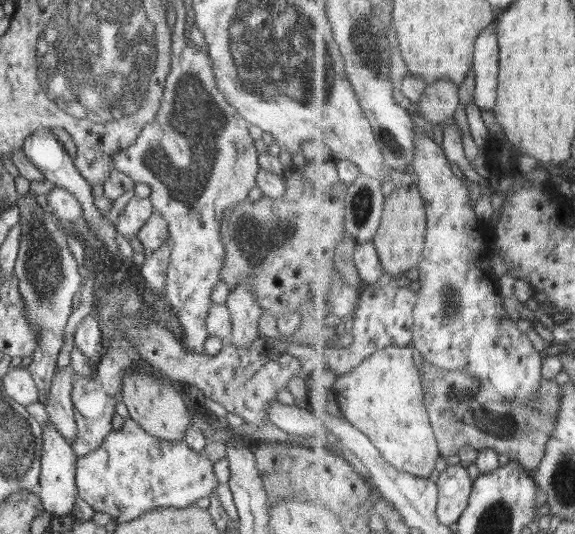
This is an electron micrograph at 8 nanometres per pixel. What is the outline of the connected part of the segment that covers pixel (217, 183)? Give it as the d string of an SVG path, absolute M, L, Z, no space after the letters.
M182 41L182 49L176 53L174 51L174 57L172 57L172 66L170 68L169 74L167 75L167 80L165 81L163 98L161 99L160 109L157 111L157 116L154 117L152 122L148 122L140 133L140 136L136 139L136 142L132 143L132 146L128 146L118 153L113 155L114 169L121 171L132 178L135 184L146 184L151 187L151 194L149 195L149 200L153 205L154 211L160 212L164 219L167 221L169 227L169 234L171 238L169 239L169 250L170 259L169 266L167 269L167 278L165 285L165 297L170 301L171 309L173 309L176 317L178 318L178 323L182 327L182 335L184 335L185 347L192 354L199 356L204 356L204 342L210 337L206 329L206 316L208 315L208 310L210 309L211 303L211 293L213 287L221 279L220 272L224 263L225 249L221 240L221 226L223 225L223 217L227 209L231 207L236 207L241 204L248 197L250 189L255 187L256 175L258 175L259 165L259 153L254 146L254 141L249 133L250 123L244 121L243 117L240 117L239 113L236 113L236 109L232 107L232 104L228 103L225 95L217 88L217 83L215 82L215 75L213 74L213 67L211 64L211 59L208 54L204 53L195 44L188 44L188 41L184 43Z

